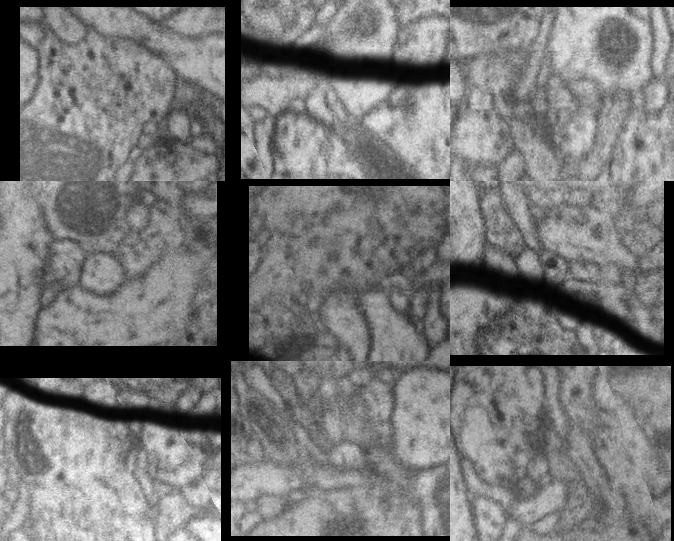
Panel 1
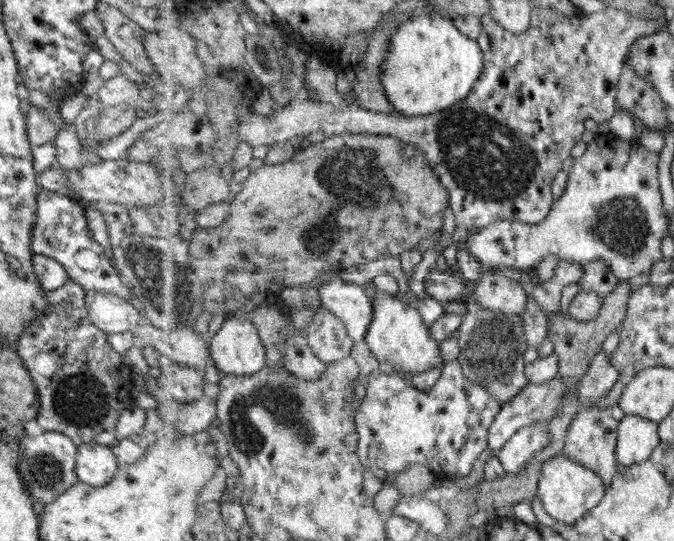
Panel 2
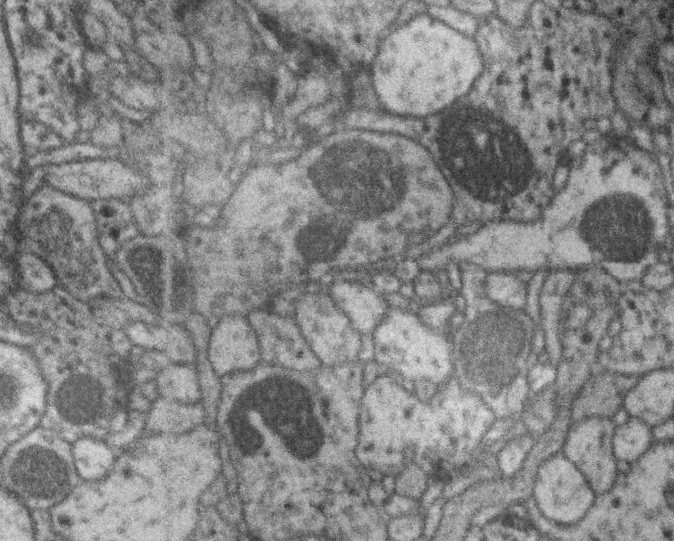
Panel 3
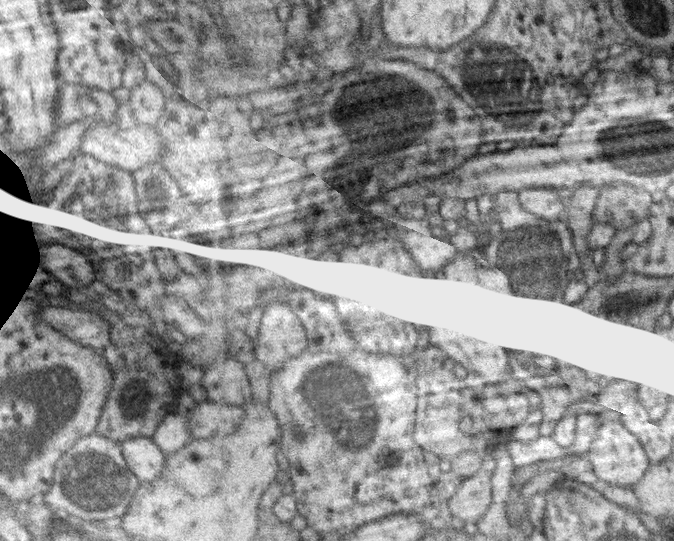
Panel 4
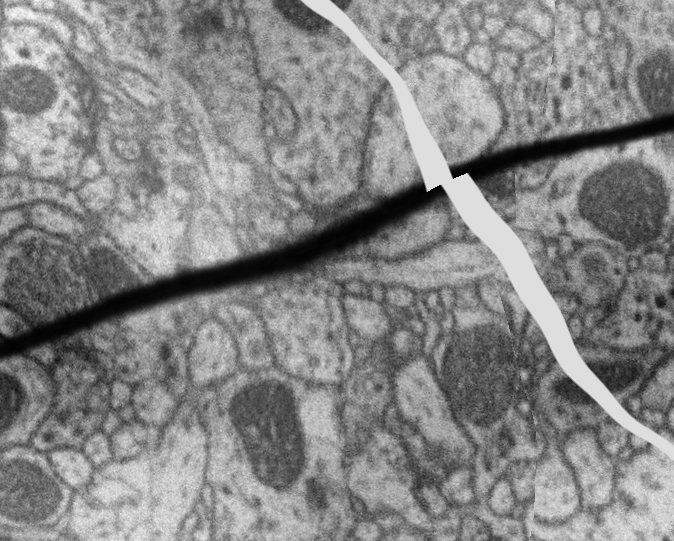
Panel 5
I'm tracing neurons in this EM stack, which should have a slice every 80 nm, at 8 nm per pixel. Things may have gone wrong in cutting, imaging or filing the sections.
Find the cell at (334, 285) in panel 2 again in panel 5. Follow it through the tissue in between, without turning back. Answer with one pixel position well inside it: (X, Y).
(368, 318)

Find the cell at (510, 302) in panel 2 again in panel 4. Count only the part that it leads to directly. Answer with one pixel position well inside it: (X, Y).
(541, 201)

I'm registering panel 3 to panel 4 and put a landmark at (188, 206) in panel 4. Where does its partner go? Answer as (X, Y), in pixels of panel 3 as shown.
(142, 229)

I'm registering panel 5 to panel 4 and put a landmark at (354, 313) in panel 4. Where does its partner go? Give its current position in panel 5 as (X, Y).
(289, 329)

